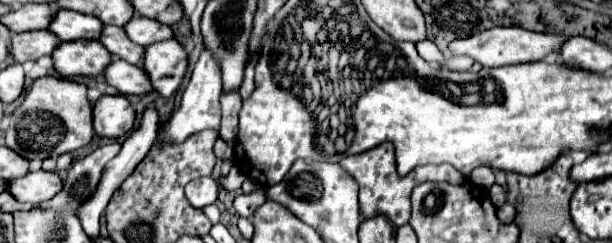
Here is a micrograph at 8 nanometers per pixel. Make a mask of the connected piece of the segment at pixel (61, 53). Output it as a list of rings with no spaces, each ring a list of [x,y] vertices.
[[[72,40],[62,42],[54,50],[52,60],[60,76],[100,76],[112,56],[100,40]]]

